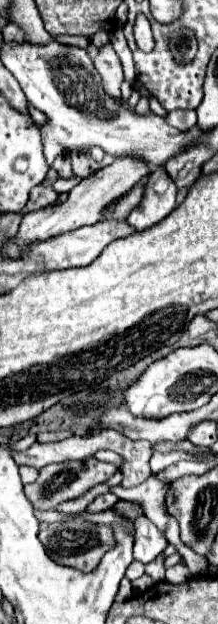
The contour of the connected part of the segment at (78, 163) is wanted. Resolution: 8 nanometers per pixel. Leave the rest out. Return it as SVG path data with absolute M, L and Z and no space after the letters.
M70 153L72 157L72 171L76 177L88 177L92 173L96 173L98 169L102 169L113 163L114 157L110 154L106 154L101 162L96 162L90 155L80 155L80 153Z

